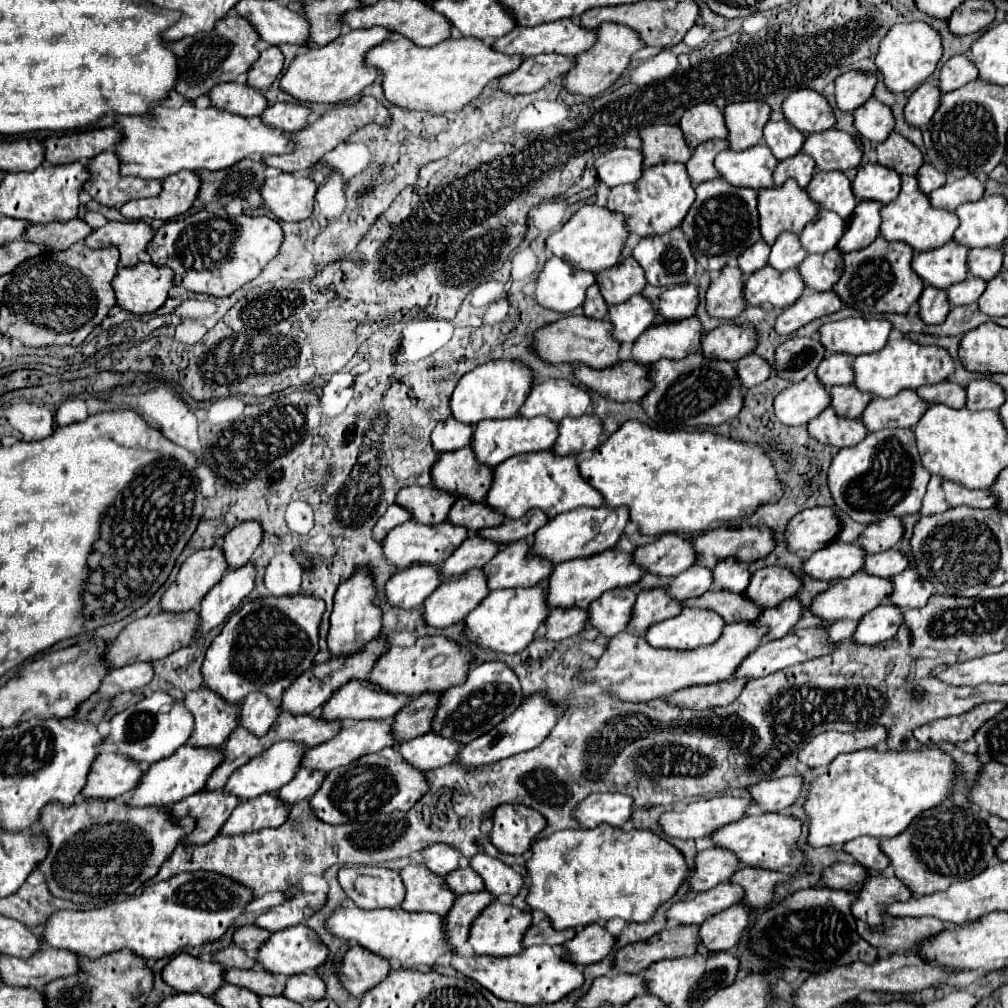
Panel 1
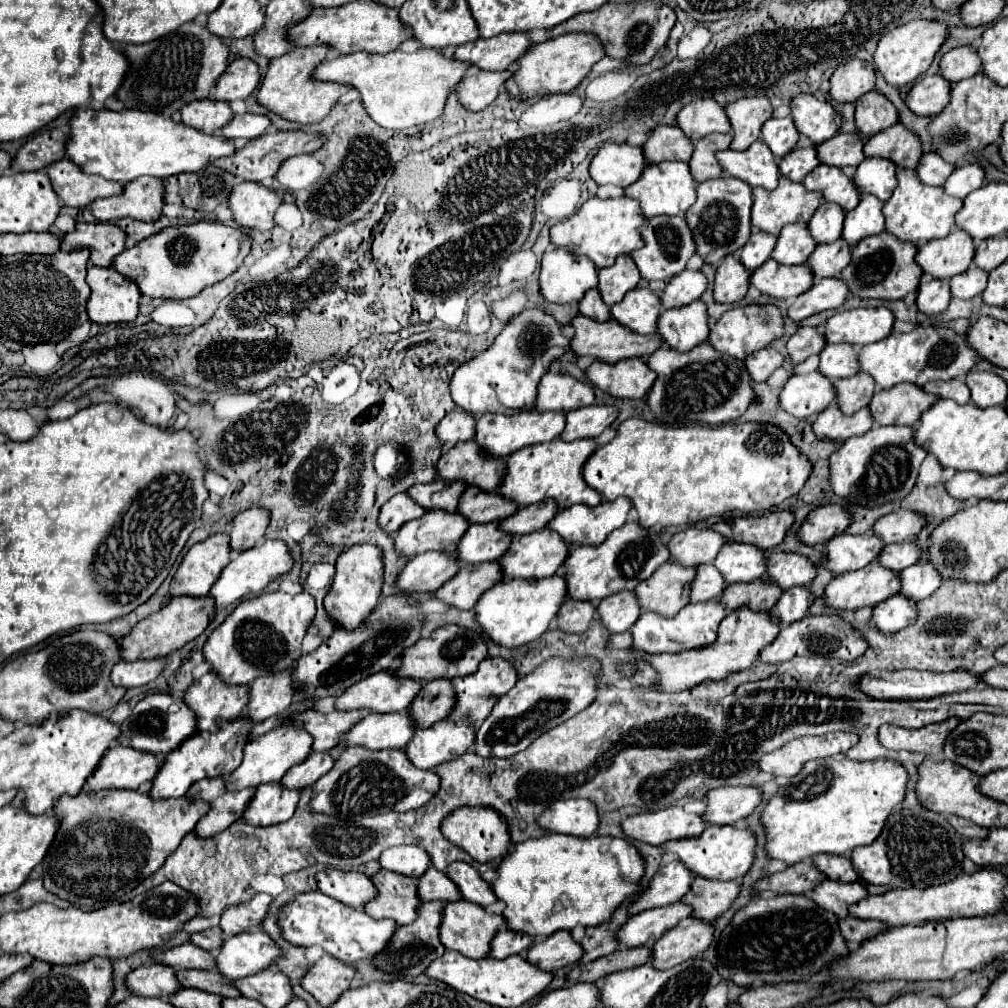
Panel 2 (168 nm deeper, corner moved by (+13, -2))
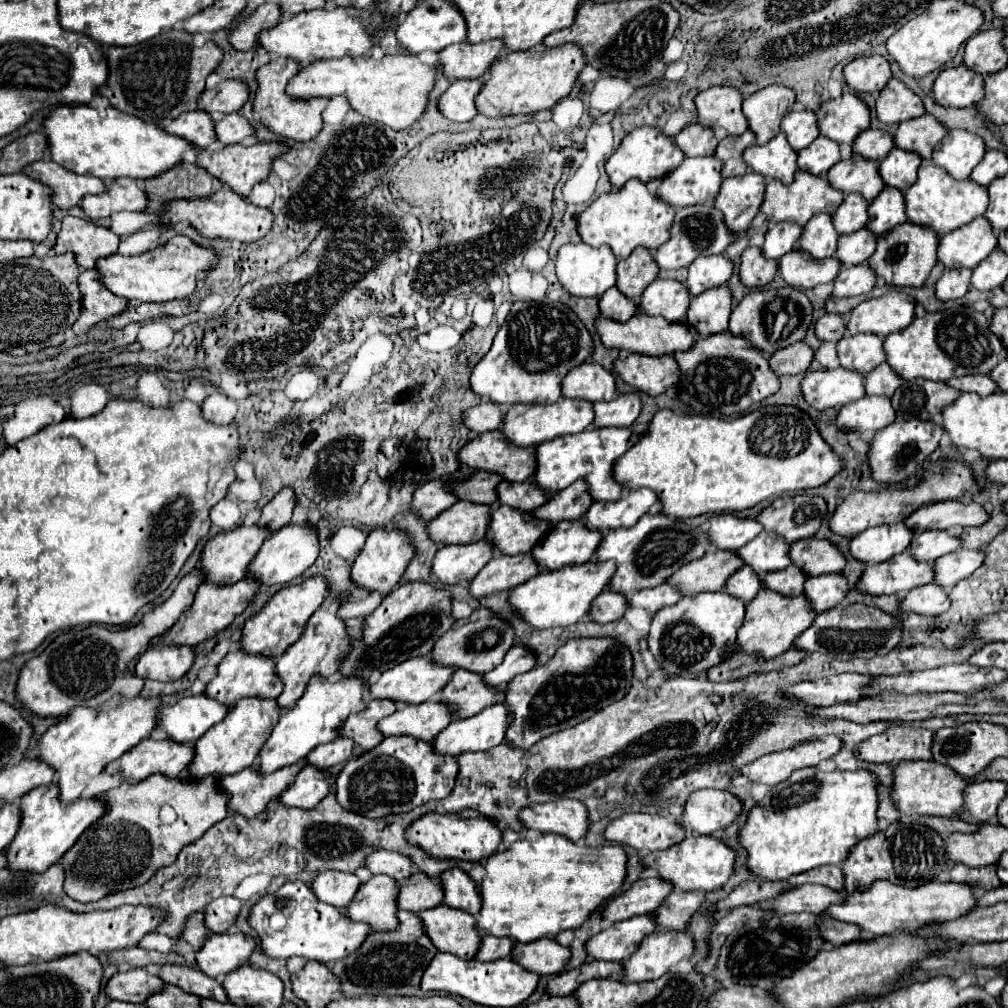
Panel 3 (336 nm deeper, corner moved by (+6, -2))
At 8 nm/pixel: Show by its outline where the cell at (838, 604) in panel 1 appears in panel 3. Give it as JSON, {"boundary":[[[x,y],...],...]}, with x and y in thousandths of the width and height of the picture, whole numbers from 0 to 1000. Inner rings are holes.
{"boundary":[[[897,547],[893,551],[887,551],[883,557],[877,557],[871,561],[861,561],[851,574],[849,584],[857,590],[887,590],[891,586],[903,586],[903,584],[915,582],[923,576],[925,576],[925,561],[905,555],[905,551],[901,551]]]}

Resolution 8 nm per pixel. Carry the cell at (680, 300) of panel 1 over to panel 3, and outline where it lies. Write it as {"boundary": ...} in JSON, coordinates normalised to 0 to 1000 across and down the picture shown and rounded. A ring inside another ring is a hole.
{"boundary":[[[706,253],[698,257],[690,257],[683,265],[683,291],[685,293],[694,293],[696,289],[702,289],[706,285],[714,285],[722,279],[726,273],[726,261],[718,253]]]}

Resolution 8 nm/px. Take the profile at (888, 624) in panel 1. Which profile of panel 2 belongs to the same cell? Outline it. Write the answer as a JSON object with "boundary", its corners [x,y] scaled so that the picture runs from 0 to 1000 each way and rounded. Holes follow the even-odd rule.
{"boundary":[[[894,588],[874,596],[866,604],[866,618],[878,630],[884,630],[896,622],[902,622],[910,614],[910,598]]]}

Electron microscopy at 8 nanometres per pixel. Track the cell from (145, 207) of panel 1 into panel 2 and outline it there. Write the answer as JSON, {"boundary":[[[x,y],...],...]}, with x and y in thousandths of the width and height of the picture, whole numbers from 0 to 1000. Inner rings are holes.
{"boundary":[[[140,176],[122,186],[120,193],[96,197],[90,201],[94,217],[110,219],[120,215],[132,215],[138,219],[154,219],[160,215],[162,205],[162,182],[160,178]]]}

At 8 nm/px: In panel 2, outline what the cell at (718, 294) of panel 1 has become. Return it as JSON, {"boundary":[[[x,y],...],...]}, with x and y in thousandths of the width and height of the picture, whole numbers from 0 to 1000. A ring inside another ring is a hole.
{"boundary":[[[721,253],[711,265],[709,273],[709,299],[713,301],[733,301],[743,287],[745,271],[729,253]]]}

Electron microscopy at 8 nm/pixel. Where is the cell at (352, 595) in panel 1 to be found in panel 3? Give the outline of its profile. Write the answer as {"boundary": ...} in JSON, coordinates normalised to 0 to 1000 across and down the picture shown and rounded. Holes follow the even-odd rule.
{"boundary":[[[373,525],[365,531],[357,551],[351,555],[349,561],[349,578],[365,584],[365,586],[375,586],[379,590],[383,590],[397,574],[397,570],[401,568],[401,563],[405,561],[405,555],[409,555],[409,541],[405,539],[405,535],[401,535],[399,527],[381,527],[381,525]]]}

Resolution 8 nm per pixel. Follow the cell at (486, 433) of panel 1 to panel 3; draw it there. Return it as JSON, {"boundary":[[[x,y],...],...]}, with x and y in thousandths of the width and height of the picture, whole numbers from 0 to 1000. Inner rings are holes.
{"boundary":[[[556,396],[548,402],[536,402],[536,400],[514,400],[508,406],[502,408],[500,416],[498,416],[498,424],[496,428],[500,430],[500,434],[510,439],[512,443],[528,443],[558,432],[569,432],[575,430],[579,426],[583,426],[587,420],[587,402],[579,400],[577,396]]]}

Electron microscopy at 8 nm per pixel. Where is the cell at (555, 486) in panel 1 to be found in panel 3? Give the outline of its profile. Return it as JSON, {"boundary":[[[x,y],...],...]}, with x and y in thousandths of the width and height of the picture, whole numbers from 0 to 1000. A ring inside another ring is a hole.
{"boundary":[[[581,426],[571,432],[562,432],[556,436],[548,436],[544,439],[536,439],[532,443],[532,467],[528,471],[528,479],[532,479],[542,489],[552,489],[562,485],[563,481],[579,475],[583,481],[583,489],[589,497],[611,497],[615,495],[619,483],[607,475],[609,457],[619,451],[629,439],[629,430],[625,426]]]}

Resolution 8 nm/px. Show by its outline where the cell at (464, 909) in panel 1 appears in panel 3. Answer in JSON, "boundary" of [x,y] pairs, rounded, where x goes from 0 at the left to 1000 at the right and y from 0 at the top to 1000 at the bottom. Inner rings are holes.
{"boundary":[[[395,904],[395,908],[397,908],[397,920],[393,924],[373,924],[373,926],[389,926],[389,928],[383,928],[383,930],[389,930],[387,934],[381,934],[381,938],[377,934],[361,936],[361,939],[371,939],[371,943],[369,941],[357,941],[357,943],[353,943],[353,947],[347,947],[343,951],[345,969],[353,977],[365,979],[369,983],[381,983],[387,977],[391,977],[391,979],[393,977],[417,977],[417,971],[419,971],[421,963],[425,961],[427,953],[433,949],[435,941],[431,939],[431,936],[423,928],[421,916],[415,910],[415,906]],[[391,930],[395,930],[395,932],[391,932]],[[401,957],[403,957],[403,961],[401,961]]]}

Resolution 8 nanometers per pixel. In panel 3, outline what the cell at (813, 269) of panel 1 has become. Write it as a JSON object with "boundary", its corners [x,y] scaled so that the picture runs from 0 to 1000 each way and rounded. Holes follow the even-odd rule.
{"boundary":[[[853,227],[845,233],[833,233],[829,257],[843,265],[859,261],[861,255],[869,249],[869,233],[865,233],[861,227]]]}

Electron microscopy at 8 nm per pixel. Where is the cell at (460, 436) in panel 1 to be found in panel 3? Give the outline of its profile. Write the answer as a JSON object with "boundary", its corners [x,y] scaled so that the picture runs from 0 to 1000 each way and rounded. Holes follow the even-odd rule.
{"boundary":[[[478,398],[476,402],[462,406],[458,410],[458,418],[468,430],[478,432],[482,428],[488,428],[488,426],[496,424],[496,412],[498,412],[498,408],[492,400]]]}

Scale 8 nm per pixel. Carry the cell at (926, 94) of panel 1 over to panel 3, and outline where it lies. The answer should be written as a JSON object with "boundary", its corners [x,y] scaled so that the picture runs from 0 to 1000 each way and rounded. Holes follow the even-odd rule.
{"boundary":[[[956,64],[937,68],[925,86],[925,96],[935,106],[956,108],[964,106],[974,98],[976,76],[968,74]]]}

